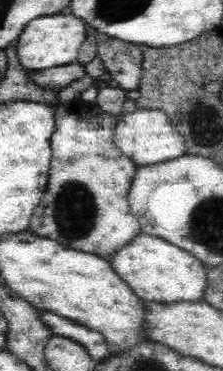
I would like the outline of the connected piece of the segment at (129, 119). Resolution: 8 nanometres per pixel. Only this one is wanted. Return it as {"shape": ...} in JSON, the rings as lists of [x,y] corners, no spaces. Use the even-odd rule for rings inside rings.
{"shape":[[[136,107],[131,113],[119,113],[115,116],[113,128],[113,143],[125,155],[128,155],[136,166],[161,163],[185,153],[185,145],[177,129],[171,125],[169,116],[162,109],[151,107]]]}

